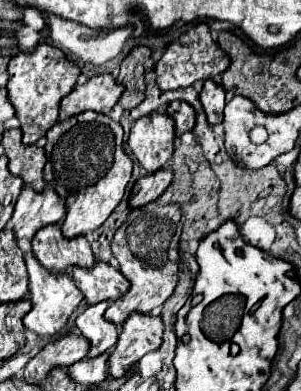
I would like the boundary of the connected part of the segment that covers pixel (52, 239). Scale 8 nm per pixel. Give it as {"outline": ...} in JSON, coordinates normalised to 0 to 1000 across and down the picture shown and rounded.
{"outline":[[[193,573],[146,578],[106,614],[106,645],[126,670],[173,696],[233,696],[246,680],[306,685],[312,650],[279,604],[213,609]]]}

